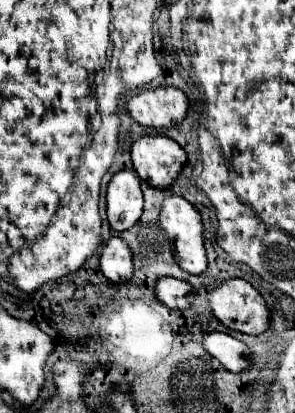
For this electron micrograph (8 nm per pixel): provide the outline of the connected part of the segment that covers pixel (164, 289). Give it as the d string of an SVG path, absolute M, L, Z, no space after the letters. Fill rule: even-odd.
M164 277L156 281L156 297L170 309L186 309L192 305L192 285L180 279Z

